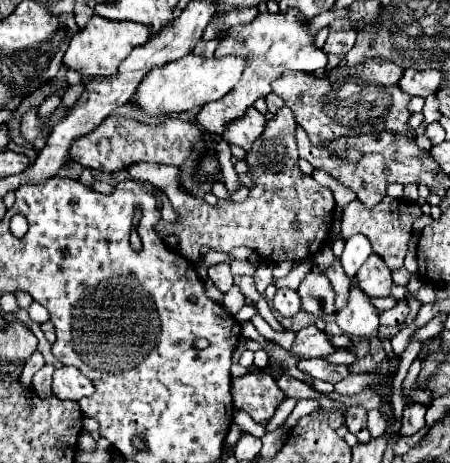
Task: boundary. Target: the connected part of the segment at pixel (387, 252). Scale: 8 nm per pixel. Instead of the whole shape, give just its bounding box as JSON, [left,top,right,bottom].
[342,197,422,271]

